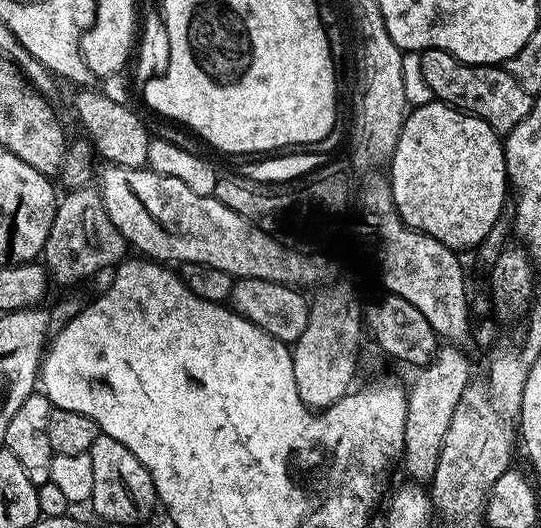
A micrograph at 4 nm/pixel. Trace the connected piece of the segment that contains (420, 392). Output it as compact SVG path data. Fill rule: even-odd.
M439 345L430 362L415 373L418 375L415 376L414 383L408 386L404 448L400 462L406 465L406 474L410 477L407 479L415 483L426 484L434 477L436 464L440 460L440 448L444 448L444 432L448 432L452 412L456 412L460 396L464 396L472 381L469 360L469 356L457 345Z

